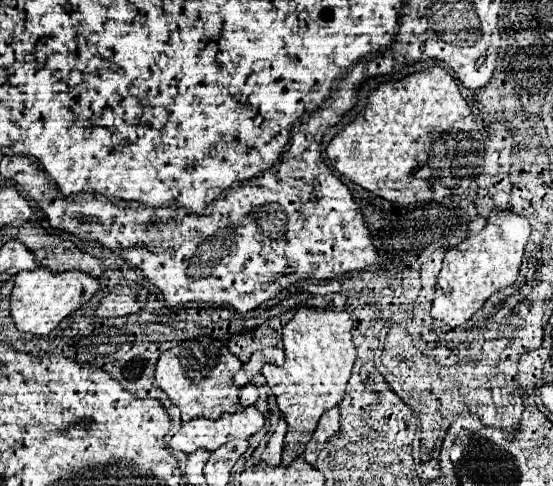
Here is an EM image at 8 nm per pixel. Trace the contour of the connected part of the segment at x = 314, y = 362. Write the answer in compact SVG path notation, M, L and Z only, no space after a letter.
M305 307L297 309L295 317L283 327L285 365L265 365L261 371L287 423L281 459L281 465L285 467L303 453L319 423L319 417L327 409L339 405L339 401L343 399L345 385L351 377L351 369L355 363L351 325L353 323L347 311L319 311Z

